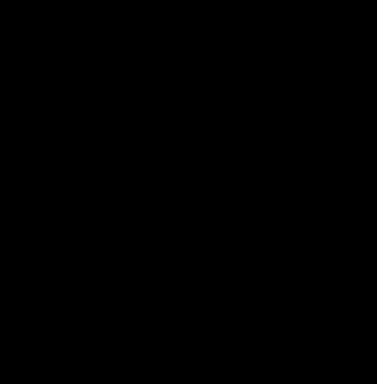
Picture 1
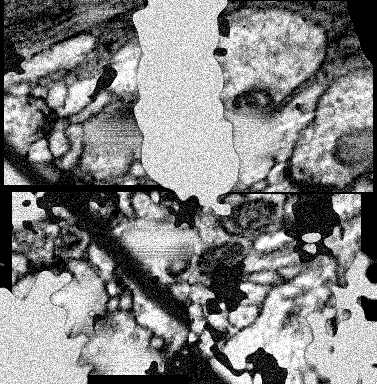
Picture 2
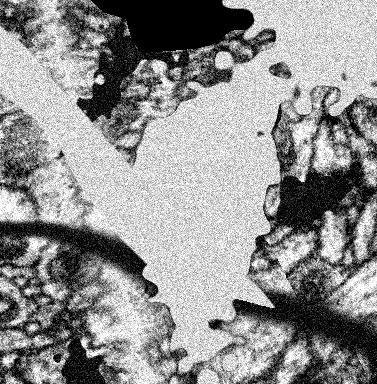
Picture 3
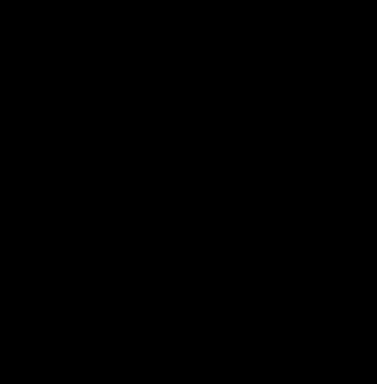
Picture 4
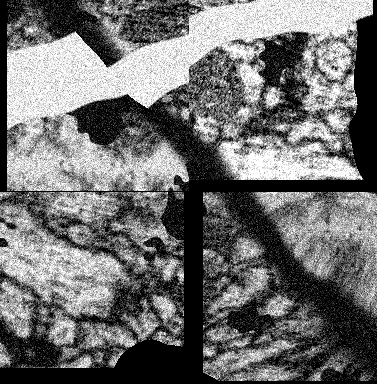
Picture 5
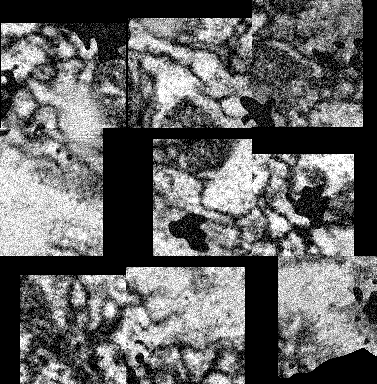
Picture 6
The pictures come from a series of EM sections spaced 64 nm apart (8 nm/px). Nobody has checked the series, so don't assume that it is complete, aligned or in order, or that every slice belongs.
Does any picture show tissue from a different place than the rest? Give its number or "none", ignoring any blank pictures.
2

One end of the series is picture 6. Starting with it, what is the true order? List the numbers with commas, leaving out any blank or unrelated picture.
6, 3, 5

